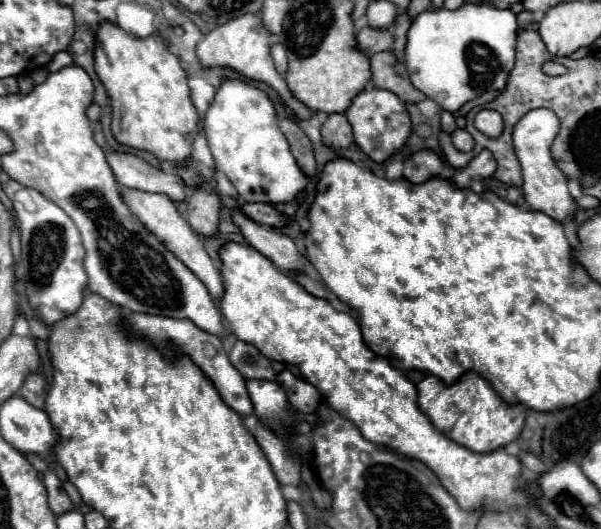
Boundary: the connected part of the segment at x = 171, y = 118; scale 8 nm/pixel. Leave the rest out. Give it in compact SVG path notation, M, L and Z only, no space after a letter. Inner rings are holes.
M103 23L95 37L95 71L111 97L111 131L117 143L139 151L149 151L159 161L167 161L173 167L183 167L193 153L193 141L199 135L199 117L191 103L187 73L183 71L179 59L167 49L163 39L157 33L147 39L135 39L121 27Z

